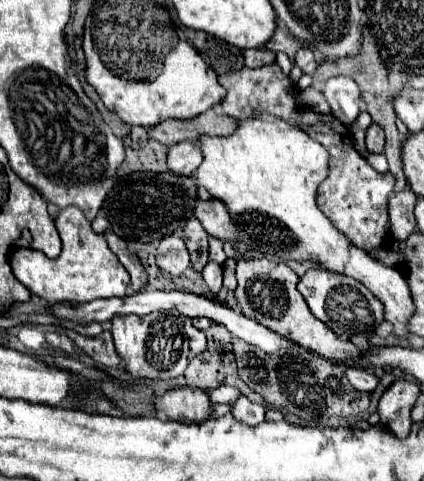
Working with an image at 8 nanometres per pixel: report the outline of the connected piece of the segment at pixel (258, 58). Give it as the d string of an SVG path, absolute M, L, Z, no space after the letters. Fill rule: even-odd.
M264 48L244 50L244 64L250 68L260 68L260 66L274 64L274 62L276 62L276 54L272 54L270 50L264 50Z

